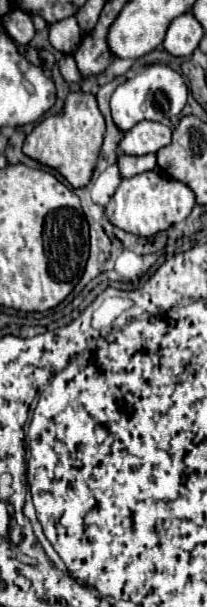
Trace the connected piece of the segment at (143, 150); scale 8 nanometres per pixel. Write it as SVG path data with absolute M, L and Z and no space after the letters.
M140 121L128 133L124 133L120 149L126 155L146 155L156 153L170 141L172 141L172 127L166 127L156 121Z

